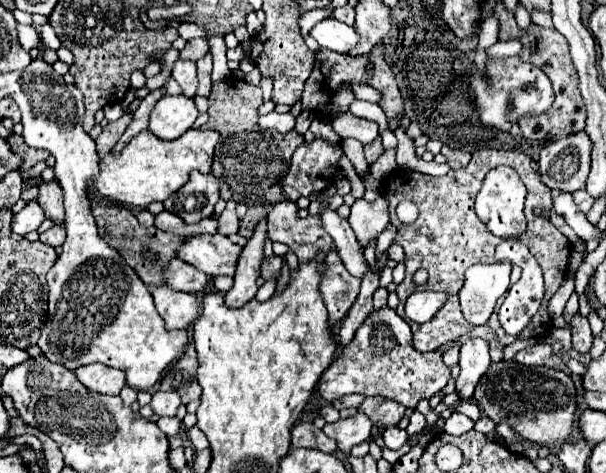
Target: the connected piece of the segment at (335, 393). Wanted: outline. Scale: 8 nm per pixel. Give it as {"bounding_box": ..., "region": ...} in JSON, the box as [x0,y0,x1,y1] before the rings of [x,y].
{"bounding_box":[320,308,450,408],"region":[[[392,308],[372,312],[366,322],[356,330],[350,346],[342,348],[342,354],[330,364],[320,378],[320,396],[332,402],[344,394],[360,392],[364,396],[384,396],[416,408],[422,398],[432,398],[450,380],[450,370],[444,366],[438,352],[418,352],[412,346],[412,332],[404,318]]]}

